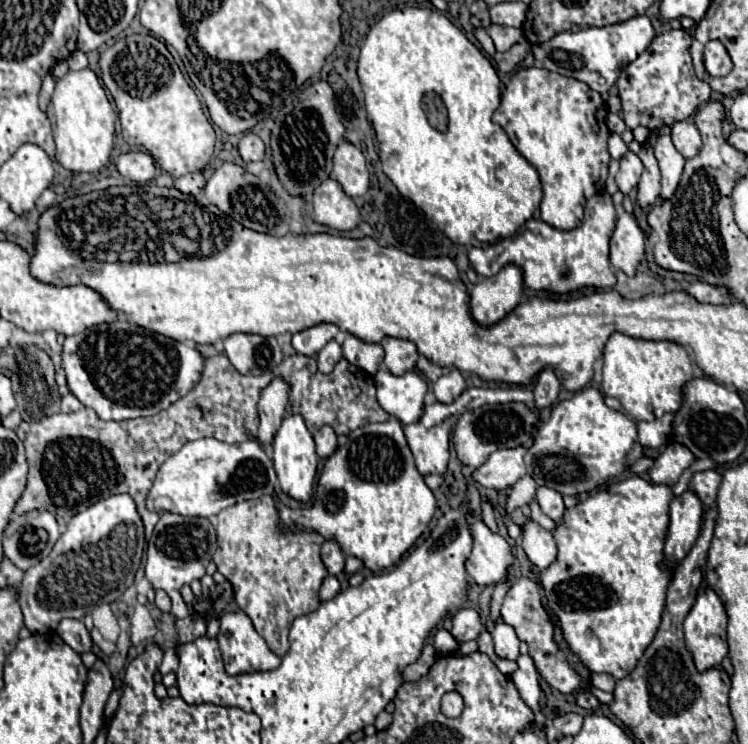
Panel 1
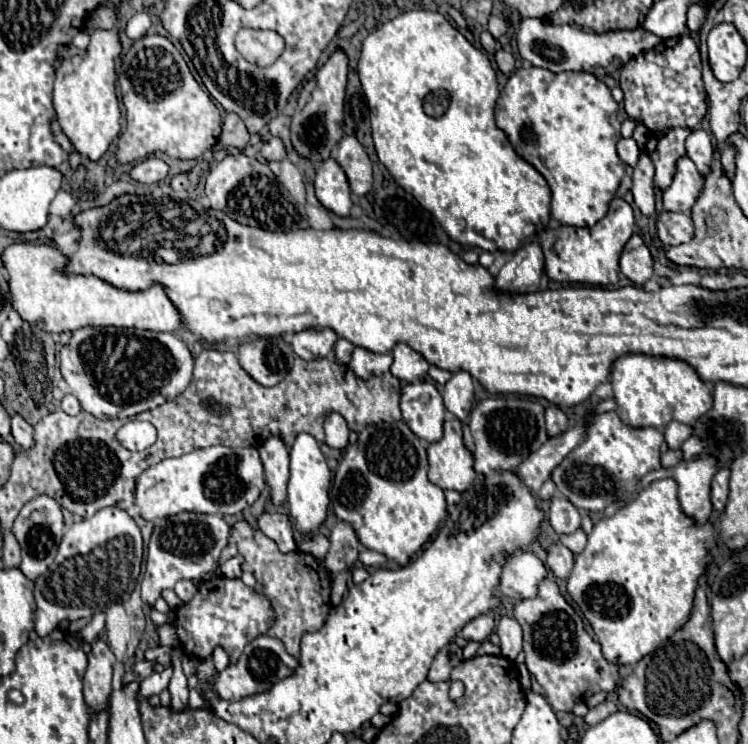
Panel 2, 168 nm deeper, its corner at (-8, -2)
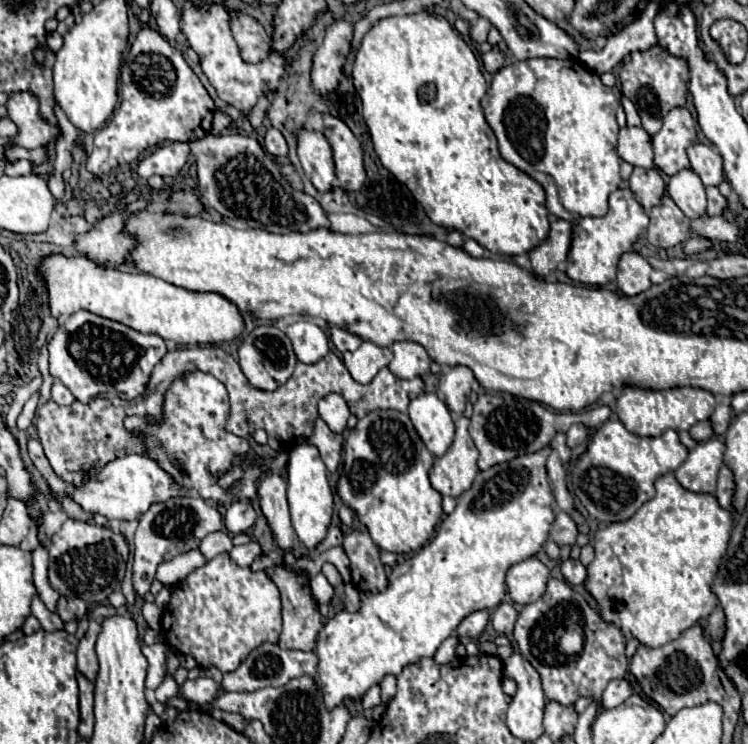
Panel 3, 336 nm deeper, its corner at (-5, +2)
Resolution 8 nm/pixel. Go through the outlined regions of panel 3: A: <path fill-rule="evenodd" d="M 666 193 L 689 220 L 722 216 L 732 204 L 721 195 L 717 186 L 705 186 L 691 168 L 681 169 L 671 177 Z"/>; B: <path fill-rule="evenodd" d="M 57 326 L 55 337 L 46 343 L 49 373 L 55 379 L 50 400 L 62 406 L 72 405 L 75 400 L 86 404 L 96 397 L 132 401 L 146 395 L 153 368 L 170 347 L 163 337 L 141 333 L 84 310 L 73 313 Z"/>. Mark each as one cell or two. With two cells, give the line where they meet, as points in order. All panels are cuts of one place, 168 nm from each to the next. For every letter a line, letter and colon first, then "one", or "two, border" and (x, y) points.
A: two, border (706, 186), (705, 201), (704, 216)
B: two, border (55, 379), (66, 388), (75, 399)

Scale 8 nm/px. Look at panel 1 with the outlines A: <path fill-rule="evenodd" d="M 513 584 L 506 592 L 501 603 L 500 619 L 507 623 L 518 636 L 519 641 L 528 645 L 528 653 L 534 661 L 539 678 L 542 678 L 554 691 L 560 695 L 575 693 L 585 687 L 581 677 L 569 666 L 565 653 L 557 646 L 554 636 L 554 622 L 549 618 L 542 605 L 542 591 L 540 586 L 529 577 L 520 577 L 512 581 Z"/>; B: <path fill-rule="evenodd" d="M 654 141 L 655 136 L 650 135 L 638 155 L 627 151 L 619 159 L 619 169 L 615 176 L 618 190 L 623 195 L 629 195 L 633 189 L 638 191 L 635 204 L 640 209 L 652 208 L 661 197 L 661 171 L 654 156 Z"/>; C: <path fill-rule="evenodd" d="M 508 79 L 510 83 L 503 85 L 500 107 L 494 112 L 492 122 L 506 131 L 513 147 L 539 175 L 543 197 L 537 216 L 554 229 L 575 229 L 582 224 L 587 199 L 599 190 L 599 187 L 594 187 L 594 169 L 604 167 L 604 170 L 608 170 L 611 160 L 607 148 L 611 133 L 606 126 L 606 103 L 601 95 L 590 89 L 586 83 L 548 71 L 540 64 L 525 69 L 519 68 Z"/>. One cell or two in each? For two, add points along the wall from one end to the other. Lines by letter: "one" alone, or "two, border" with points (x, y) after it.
A: one
B: two, border (637, 155), (642, 163), (642, 171), (635, 188)
C: one

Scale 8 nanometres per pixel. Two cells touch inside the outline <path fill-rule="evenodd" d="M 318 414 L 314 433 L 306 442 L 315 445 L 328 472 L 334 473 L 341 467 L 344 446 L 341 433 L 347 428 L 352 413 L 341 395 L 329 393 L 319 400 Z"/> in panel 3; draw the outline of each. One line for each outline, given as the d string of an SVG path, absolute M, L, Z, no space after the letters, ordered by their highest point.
M329 393L319 400L318 414L333 433L341 434L347 428L347 421L352 413L341 395Z
M320 418L315 421L314 433L306 442L315 445L329 473L341 467L344 438L341 434L333 433L325 421Z

